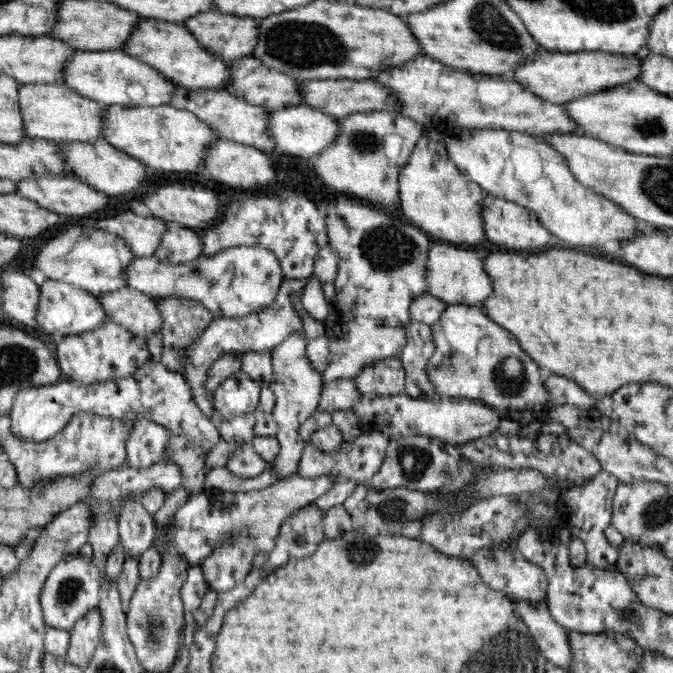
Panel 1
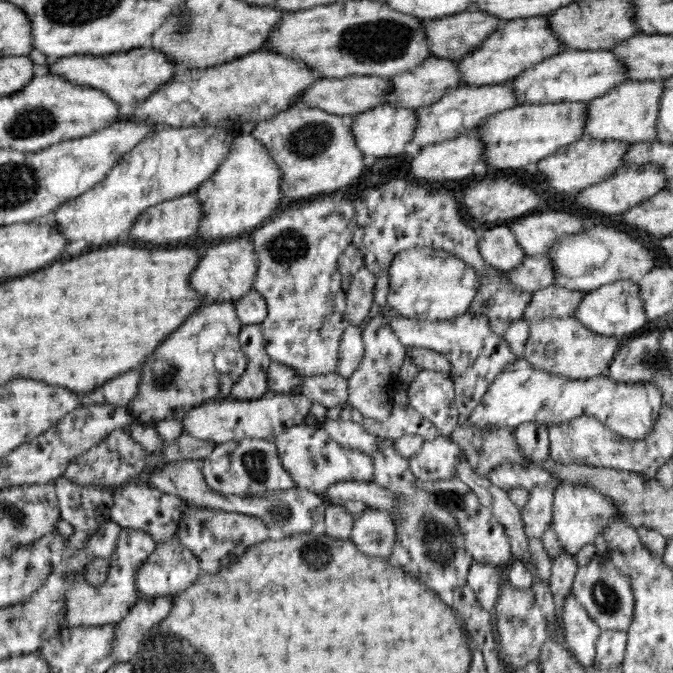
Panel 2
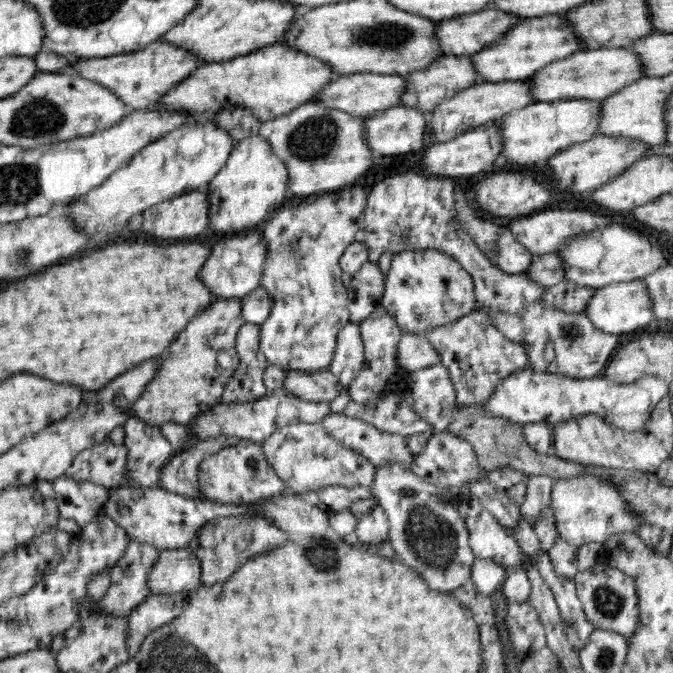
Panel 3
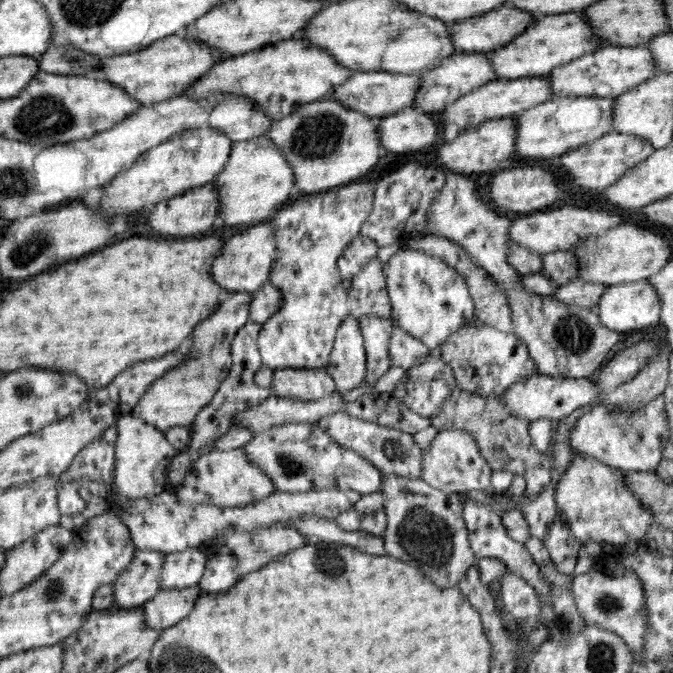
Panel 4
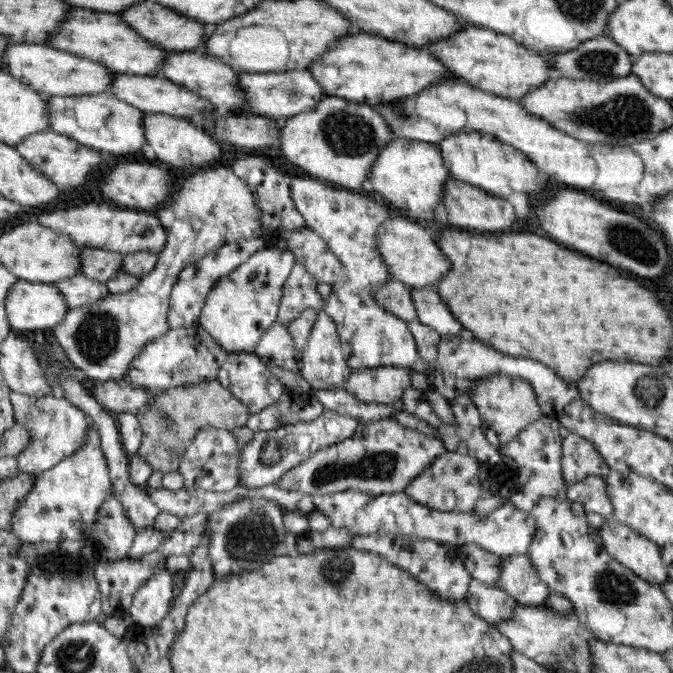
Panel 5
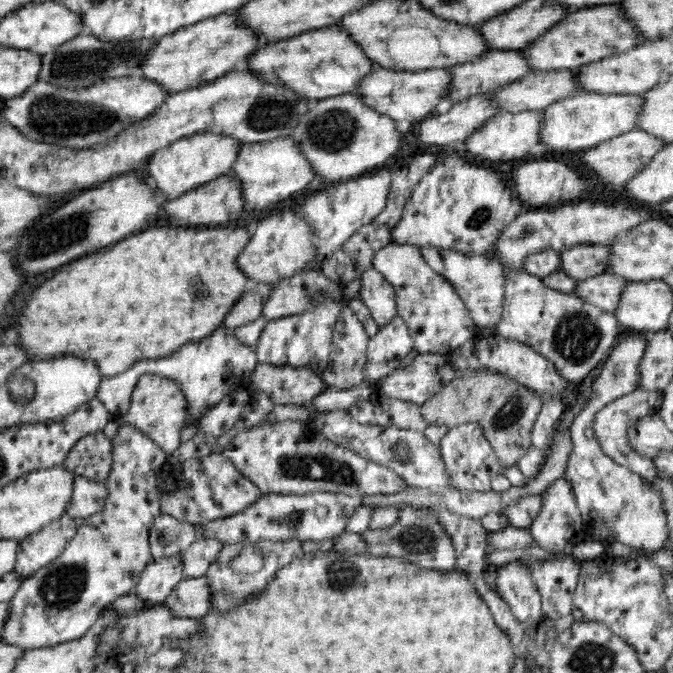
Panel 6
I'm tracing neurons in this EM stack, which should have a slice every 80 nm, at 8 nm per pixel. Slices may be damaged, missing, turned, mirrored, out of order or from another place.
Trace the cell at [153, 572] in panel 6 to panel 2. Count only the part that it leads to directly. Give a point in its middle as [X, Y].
[88, 606]

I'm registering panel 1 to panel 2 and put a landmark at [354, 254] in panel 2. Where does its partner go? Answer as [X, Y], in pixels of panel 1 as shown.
[318, 254]

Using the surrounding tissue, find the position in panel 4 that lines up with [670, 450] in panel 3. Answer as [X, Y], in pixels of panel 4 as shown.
[670, 450]

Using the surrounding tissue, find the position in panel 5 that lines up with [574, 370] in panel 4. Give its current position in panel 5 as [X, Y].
[98, 370]

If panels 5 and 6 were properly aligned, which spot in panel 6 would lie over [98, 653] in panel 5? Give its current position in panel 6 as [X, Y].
[574, 653]

